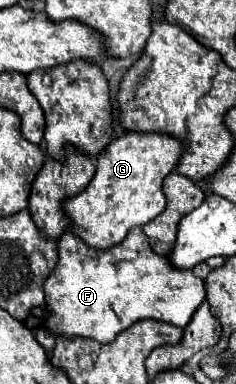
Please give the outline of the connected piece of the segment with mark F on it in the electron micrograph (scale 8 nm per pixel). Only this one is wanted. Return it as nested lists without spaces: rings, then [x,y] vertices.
[[[132,228],[128,236],[106,250],[86,246],[78,236],[64,234],[58,240],[58,264],[50,278],[44,282],[46,306],[50,316],[46,318],[46,328],[56,336],[82,336],[94,338],[98,342],[112,342],[122,330],[130,328],[134,322],[152,318],[164,320],[174,326],[184,328],[198,306],[206,300],[206,280],[194,276],[192,270],[182,270],[172,266],[172,262],[164,256],[158,256],[142,232],[142,228]]]

